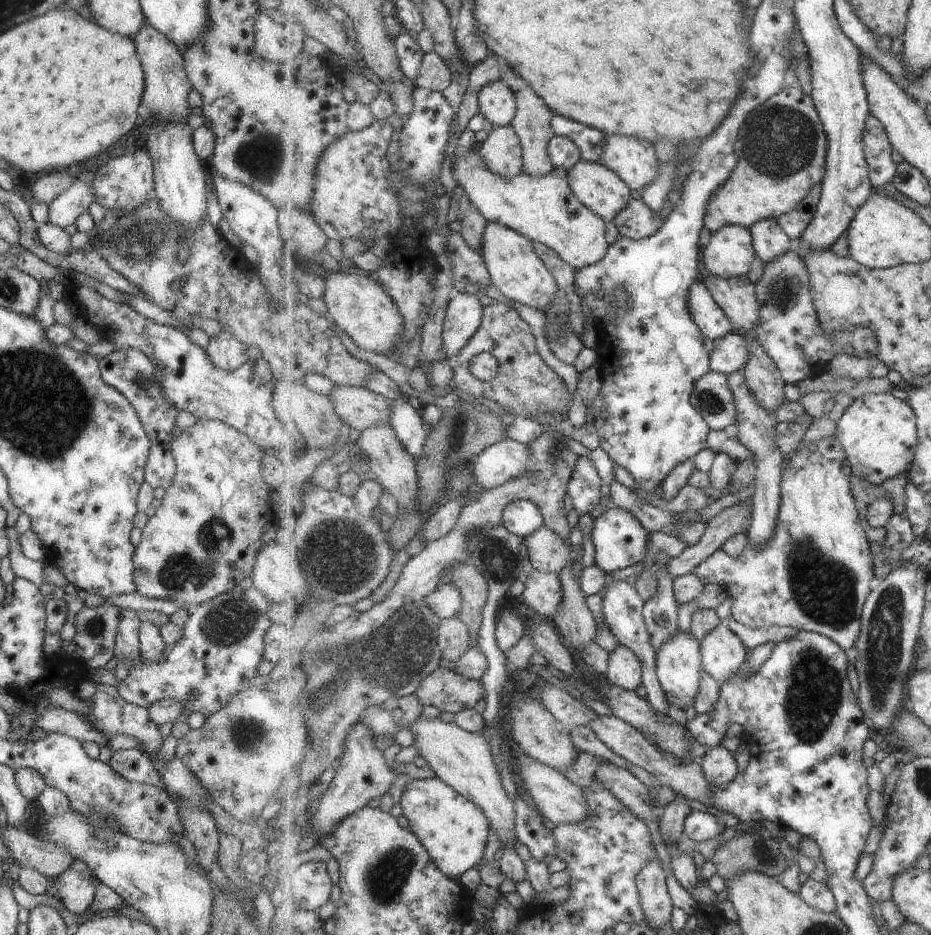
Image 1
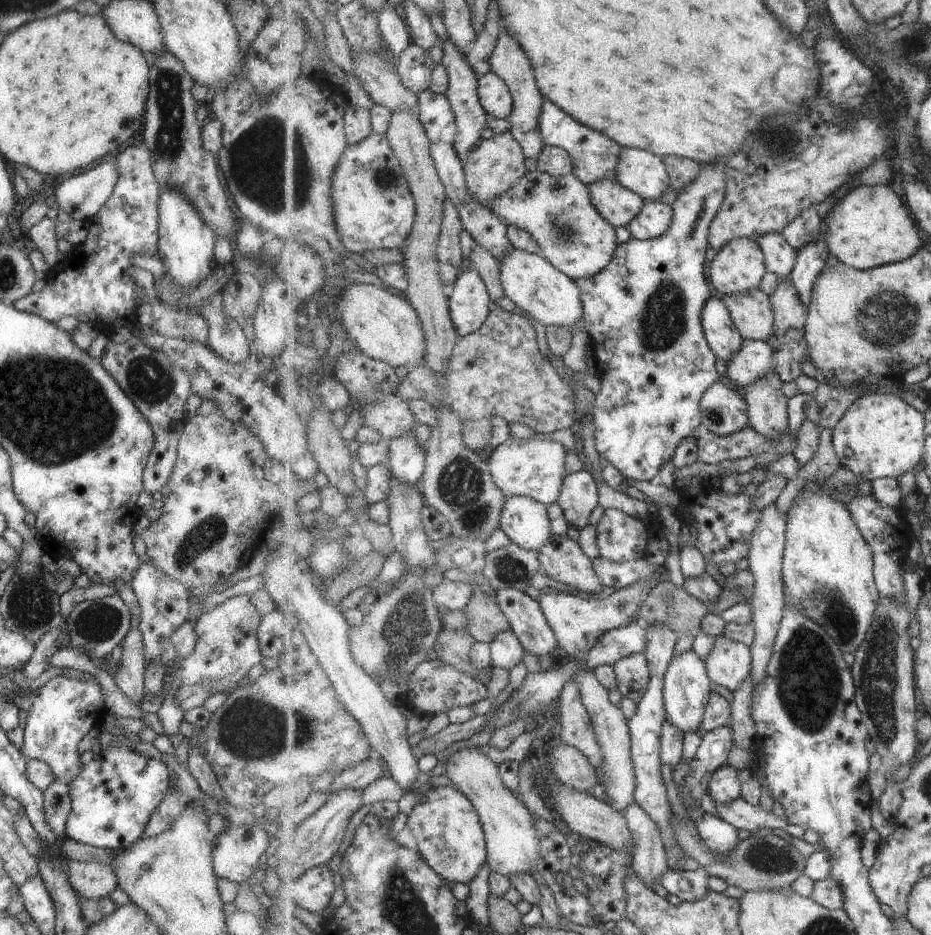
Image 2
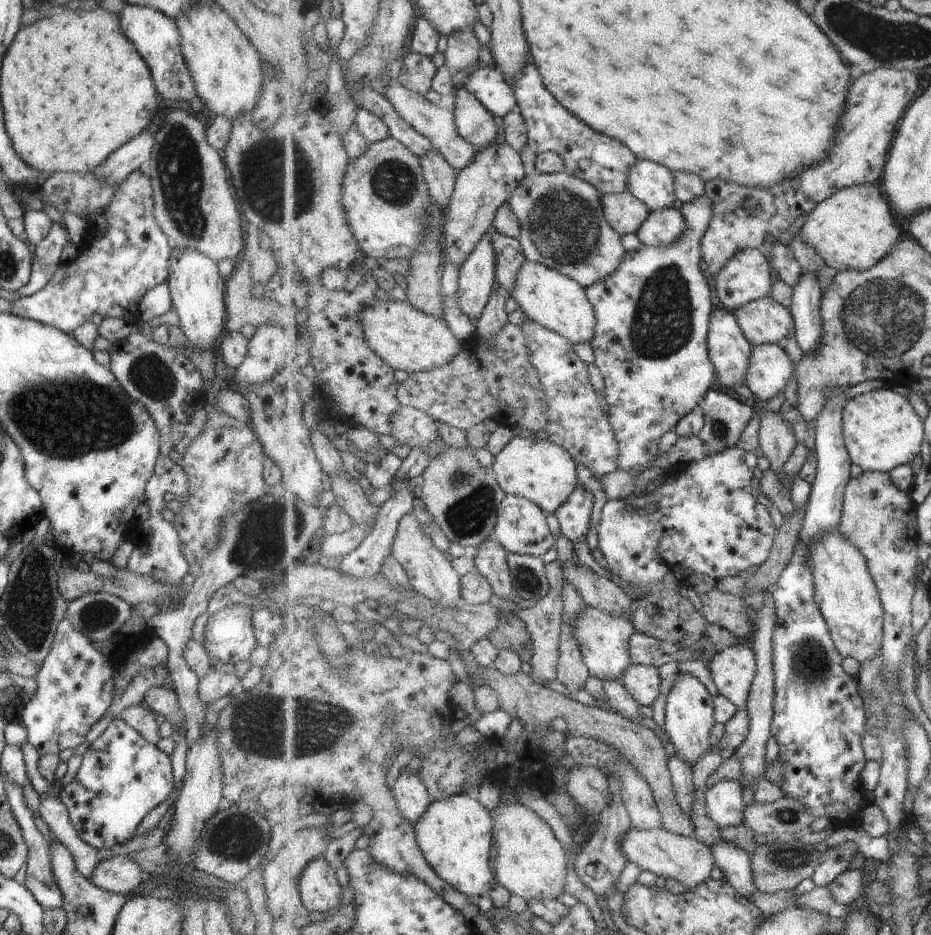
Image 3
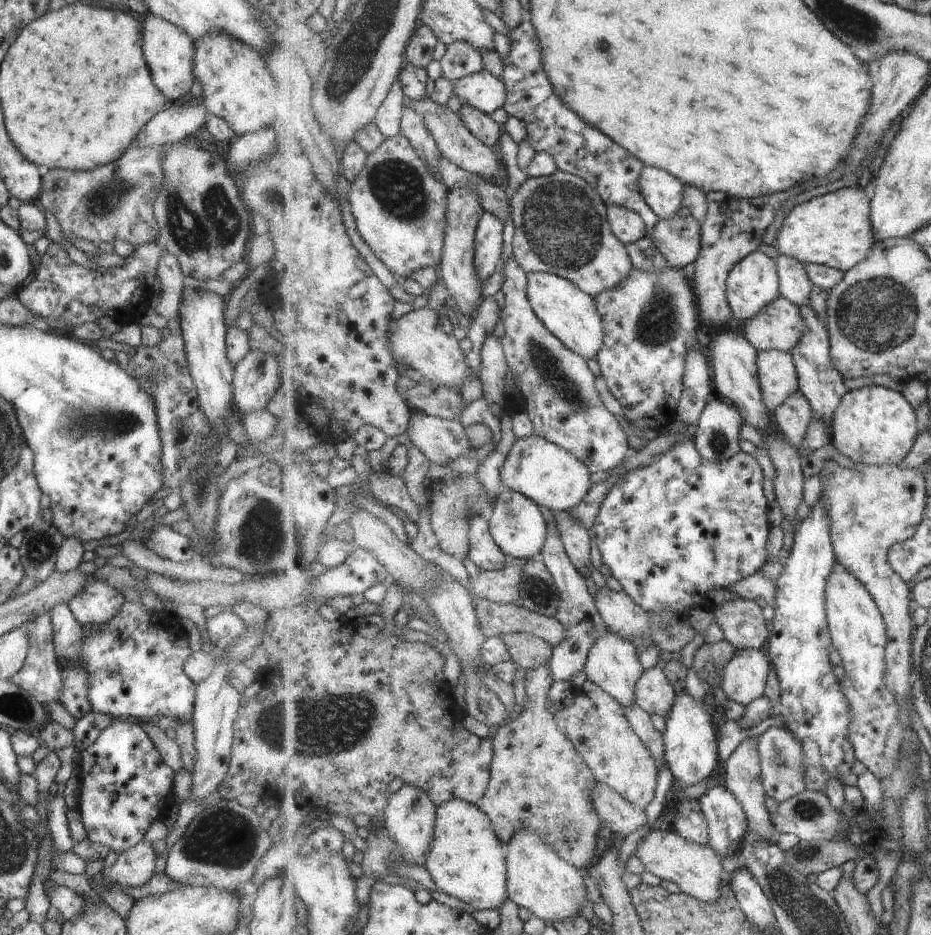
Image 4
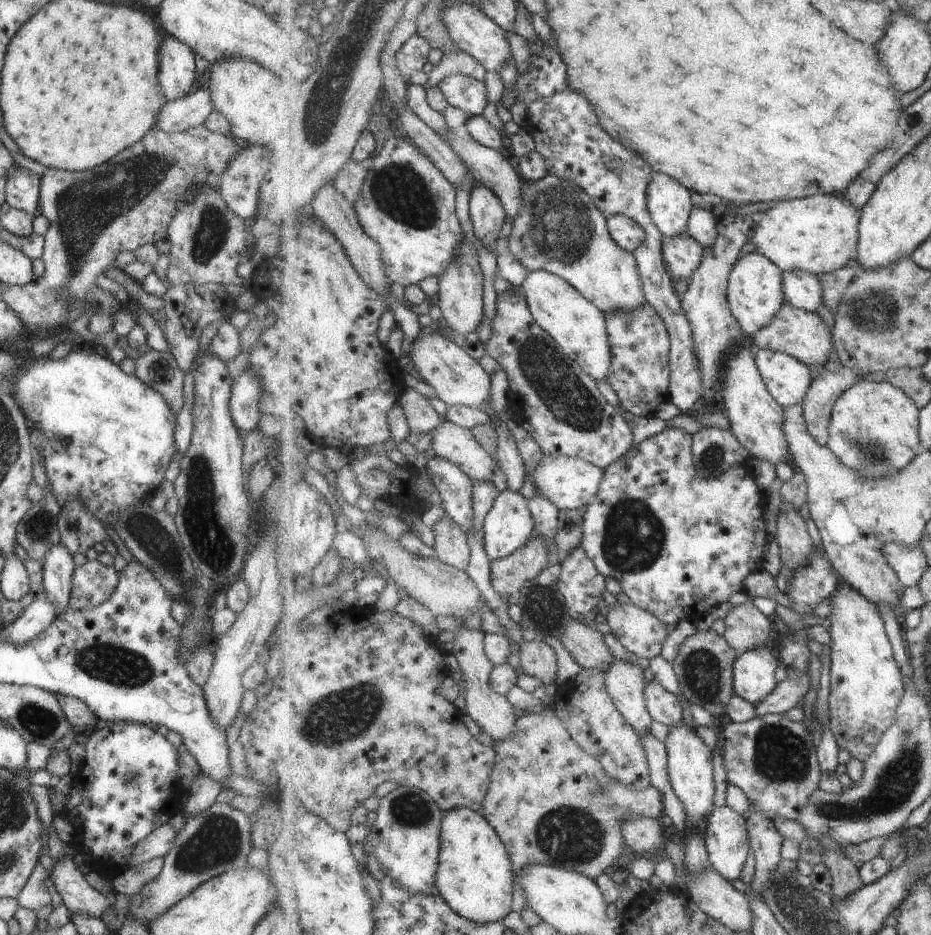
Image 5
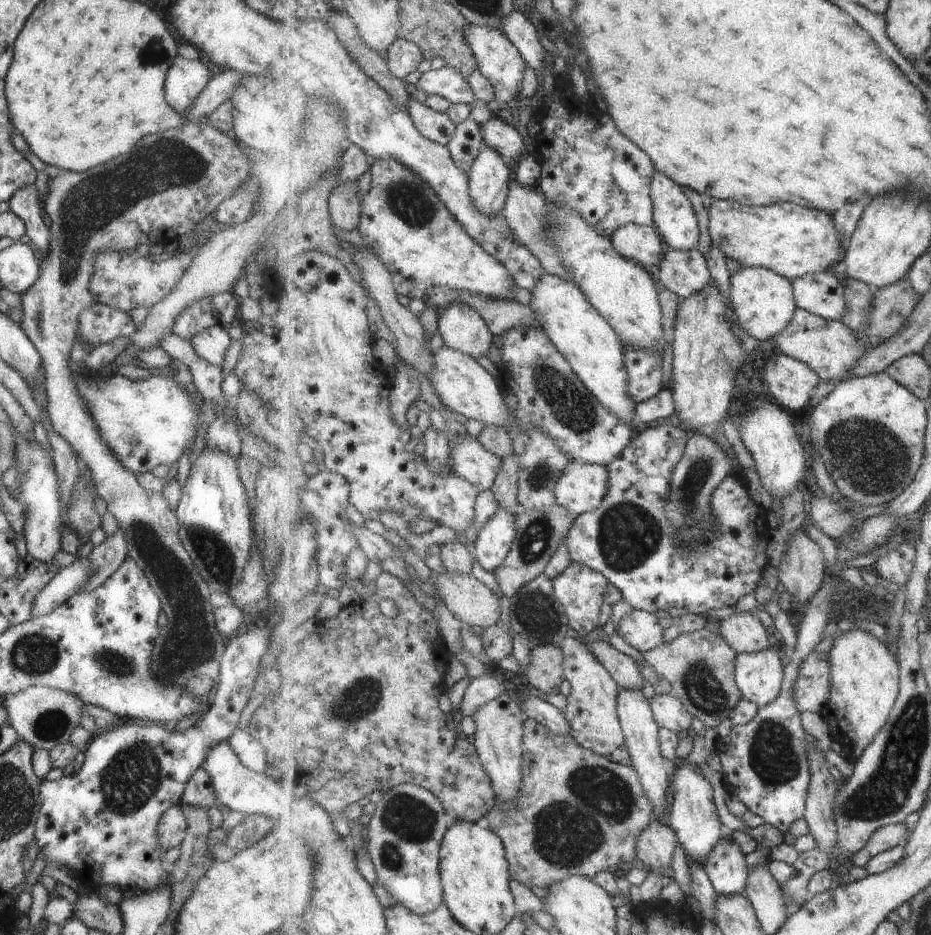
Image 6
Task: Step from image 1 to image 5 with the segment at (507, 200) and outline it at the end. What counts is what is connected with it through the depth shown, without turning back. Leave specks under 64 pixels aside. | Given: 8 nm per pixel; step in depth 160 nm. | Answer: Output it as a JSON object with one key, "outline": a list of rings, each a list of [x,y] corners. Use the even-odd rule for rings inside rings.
{"outline":[[[549,174],[541,180],[526,183],[522,199],[523,206],[514,218],[508,242],[515,258],[526,266],[527,270],[549,271],[567,279],[605,314],[616,313],[617,310],[629,312],[642,309],[642,306],[647,304],[635,256],[614,241],[608,227],[608,219],[583,188],[573,181]]]}

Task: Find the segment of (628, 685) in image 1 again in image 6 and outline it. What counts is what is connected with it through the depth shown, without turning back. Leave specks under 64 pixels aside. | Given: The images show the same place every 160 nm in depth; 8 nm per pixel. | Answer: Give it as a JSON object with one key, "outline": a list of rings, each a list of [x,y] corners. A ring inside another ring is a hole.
{"outline":[[[656,693],[650,699],[654,717],[661,727],[666,727],[673,732],[689,731],[693,726],[693,715],[687,710],[687,707],[672,694],[664,695]]]}

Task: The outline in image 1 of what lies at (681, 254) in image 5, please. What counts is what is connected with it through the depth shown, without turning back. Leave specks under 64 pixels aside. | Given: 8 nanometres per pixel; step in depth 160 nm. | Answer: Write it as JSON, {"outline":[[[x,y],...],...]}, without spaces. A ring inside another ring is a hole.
{"outline":[[[641,198],[630,200],[630,204],[615,216],[613,223],[618,229],[619,235],[635,241],[652,237],[663,226],[663,219],[658,213],[654,213],[649,205]]]}

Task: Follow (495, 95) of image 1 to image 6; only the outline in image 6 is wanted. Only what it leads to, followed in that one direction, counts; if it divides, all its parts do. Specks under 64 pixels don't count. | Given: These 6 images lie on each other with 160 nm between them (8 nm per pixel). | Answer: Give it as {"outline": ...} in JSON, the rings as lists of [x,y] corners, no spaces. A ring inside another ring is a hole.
{"outline":[[[445,66],[429,70],[419,78],[415,87],[420,88],[427,96],[439,95],[453,104],[478,103],[470,83],[458,70]]]}

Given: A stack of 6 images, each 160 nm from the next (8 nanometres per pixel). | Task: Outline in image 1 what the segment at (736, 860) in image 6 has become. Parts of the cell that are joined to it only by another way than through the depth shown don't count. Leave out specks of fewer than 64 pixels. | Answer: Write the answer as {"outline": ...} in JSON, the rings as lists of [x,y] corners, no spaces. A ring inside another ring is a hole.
{"outline":[[[722,745],[710,747],[700,763],[709,784],[713,783],[718,787],[725,788],[730,785],[739,774],[734,753]]]}

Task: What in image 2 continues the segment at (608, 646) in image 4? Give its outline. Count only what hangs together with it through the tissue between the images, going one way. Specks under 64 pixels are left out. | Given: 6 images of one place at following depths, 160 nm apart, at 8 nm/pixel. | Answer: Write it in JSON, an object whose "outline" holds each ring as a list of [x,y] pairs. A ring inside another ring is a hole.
{"outline":[[[661,569],[656,570],[656,577],[652,579],[641,579],[639,582],[635,582],[635,584],[630,584],[625,588],[619,589],[617,592],[614,592],[611,596],[600,600],[588,600],[587,598],[579,598],[579,596],[564,593],[557,590],[557,588],[549,587],[544,590],[544,593],[539,597],[539,602],[541,606],[541,610],[543,614],[545,614],[546,619],[552,626],[552,629],[555,631],[557,635],[557,640],[562,649],[562,653],[564,655],[574,655],[580,652],[589,652],[594,648],[595,645],[598,644],[599,639],[603,636],[603,634],[609,632],[615,632],[619,627],[625,627],[627,624],[631,624],[633,622],[633,616],[635,613],[639,612],[640,606],[649,598],[650,592],[660,583],[667,581],[669,579],[669,575],[662,571]]]}

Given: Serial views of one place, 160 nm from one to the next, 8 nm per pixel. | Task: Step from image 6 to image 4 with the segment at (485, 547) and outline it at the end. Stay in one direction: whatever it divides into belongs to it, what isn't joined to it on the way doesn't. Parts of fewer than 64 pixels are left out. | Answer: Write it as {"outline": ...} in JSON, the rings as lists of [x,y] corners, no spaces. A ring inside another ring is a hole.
{"outline":[[[507,489],[493,504],[493,512],[488,516],[490,531],[506,555],[513,559],[529,560],[539,556],[546,545],[548,524],[543,520],[539,505],[519,491]]]}

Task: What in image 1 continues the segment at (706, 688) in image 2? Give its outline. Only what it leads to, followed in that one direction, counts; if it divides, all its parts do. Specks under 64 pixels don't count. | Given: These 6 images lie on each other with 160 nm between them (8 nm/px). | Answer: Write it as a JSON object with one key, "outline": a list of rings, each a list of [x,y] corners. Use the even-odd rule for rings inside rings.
{"outline":[[[677,631],[672,639],[663,644],[656,654],[656,669],[658,679],[665,691],[670,704],[685,710],[687,706],[694,706],[694,702],[701,692],[702,682],[702,649],[701,642],[690,631]]]}

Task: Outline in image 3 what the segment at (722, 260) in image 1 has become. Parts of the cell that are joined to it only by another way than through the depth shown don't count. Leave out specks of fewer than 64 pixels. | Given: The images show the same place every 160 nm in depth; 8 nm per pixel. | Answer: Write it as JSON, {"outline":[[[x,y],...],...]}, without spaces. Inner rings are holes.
{"outline":[[[760,249],[739,251],[713,279],[718,304],[735,310],[769,296],[772,267]]]}

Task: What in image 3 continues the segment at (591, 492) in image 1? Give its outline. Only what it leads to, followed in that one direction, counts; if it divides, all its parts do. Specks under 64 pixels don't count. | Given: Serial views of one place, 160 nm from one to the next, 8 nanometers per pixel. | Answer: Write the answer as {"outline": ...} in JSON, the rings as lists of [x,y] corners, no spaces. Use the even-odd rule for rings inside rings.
{"outline":[[[579,485],[567,502],[555,512],[555,516],[560,523],[560,531],[575,542],[587,540],[589,534],[589,524],[591,524],[591,512],[593,512],[593,494]]]}

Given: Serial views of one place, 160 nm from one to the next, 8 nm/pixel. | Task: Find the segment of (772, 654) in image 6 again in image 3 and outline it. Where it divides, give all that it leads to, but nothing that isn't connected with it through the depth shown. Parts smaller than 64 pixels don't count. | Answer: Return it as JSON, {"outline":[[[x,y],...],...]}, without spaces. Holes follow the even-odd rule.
{"outline":[[[743,644],[727,647],[712,658],[709,670],[719,694],[745,709],[758,670],[754,650]]]}

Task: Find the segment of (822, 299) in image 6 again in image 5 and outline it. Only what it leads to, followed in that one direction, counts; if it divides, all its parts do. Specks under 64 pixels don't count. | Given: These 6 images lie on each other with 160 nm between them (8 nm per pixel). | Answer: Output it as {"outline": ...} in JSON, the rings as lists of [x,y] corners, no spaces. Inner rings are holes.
{"outline":[[[788,270],[783,273],[786,303],[816,313],[824,304],[823,285],[818,275],[804,270]]]}

